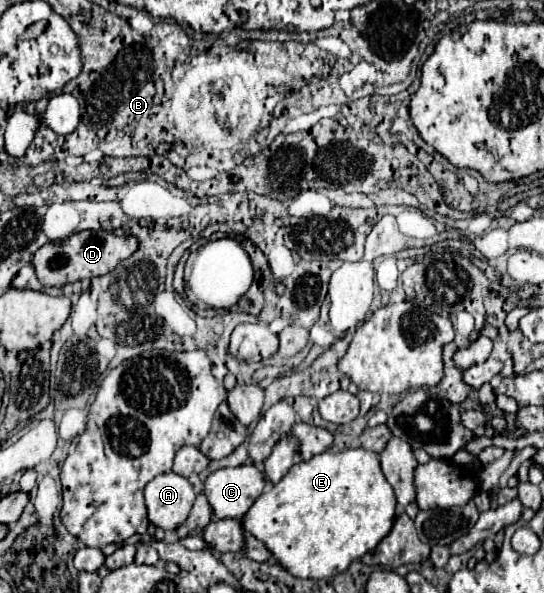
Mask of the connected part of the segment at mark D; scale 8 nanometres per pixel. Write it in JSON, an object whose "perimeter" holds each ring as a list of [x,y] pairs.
{"perimeter":[[[81,231],[73,233],[63,241],[43,245],[33,255],[33,267],[41,285],[63,287],[67,283],[75,283],[87,277],[105,275],[113,271],[123,259],[131,257],[135,251],[137,251],[137,239],[133,235],[115,235],[107,231]]]}

